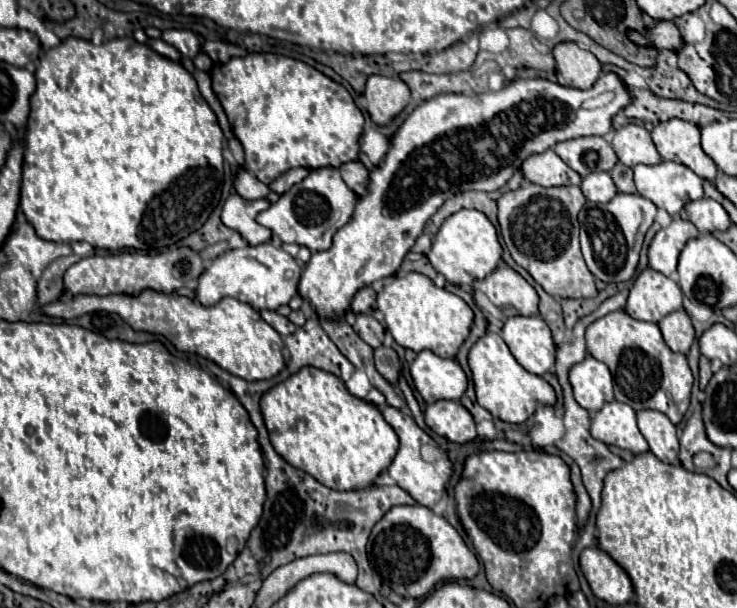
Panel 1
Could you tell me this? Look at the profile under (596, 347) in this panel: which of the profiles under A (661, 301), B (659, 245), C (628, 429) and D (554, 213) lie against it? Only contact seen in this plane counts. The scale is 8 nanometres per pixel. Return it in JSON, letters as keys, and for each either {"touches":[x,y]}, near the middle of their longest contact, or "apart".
{"A":{"touches":[637,318]},"B":"apart","C":{"touches":[626,404]},"D":"apart"}

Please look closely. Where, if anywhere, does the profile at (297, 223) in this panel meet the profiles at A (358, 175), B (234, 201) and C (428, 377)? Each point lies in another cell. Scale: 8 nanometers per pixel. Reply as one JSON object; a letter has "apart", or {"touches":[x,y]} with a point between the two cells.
{"A":{"touches":[346,183]},"B":{"touches":[262,224]},"C":"apart"}

